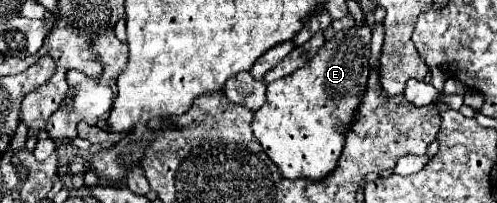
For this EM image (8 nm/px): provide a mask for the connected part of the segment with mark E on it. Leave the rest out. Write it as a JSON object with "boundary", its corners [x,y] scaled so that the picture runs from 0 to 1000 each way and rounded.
{"boundary":[[[734,123],[698,143],[690,163],[674,163],[670,192],[658,202],[626,300],[618,300],[614,330],[537,419],[537,507],[509,576],[509,655],[569,872],[650,892],[674,842],[678,793],[690,754],[694,665],[698,645],[710,635],[718,537],[730,498],[730,468],[738,458],[742,271],[746,271],[742,212],[746,212],[746,153]]]}

